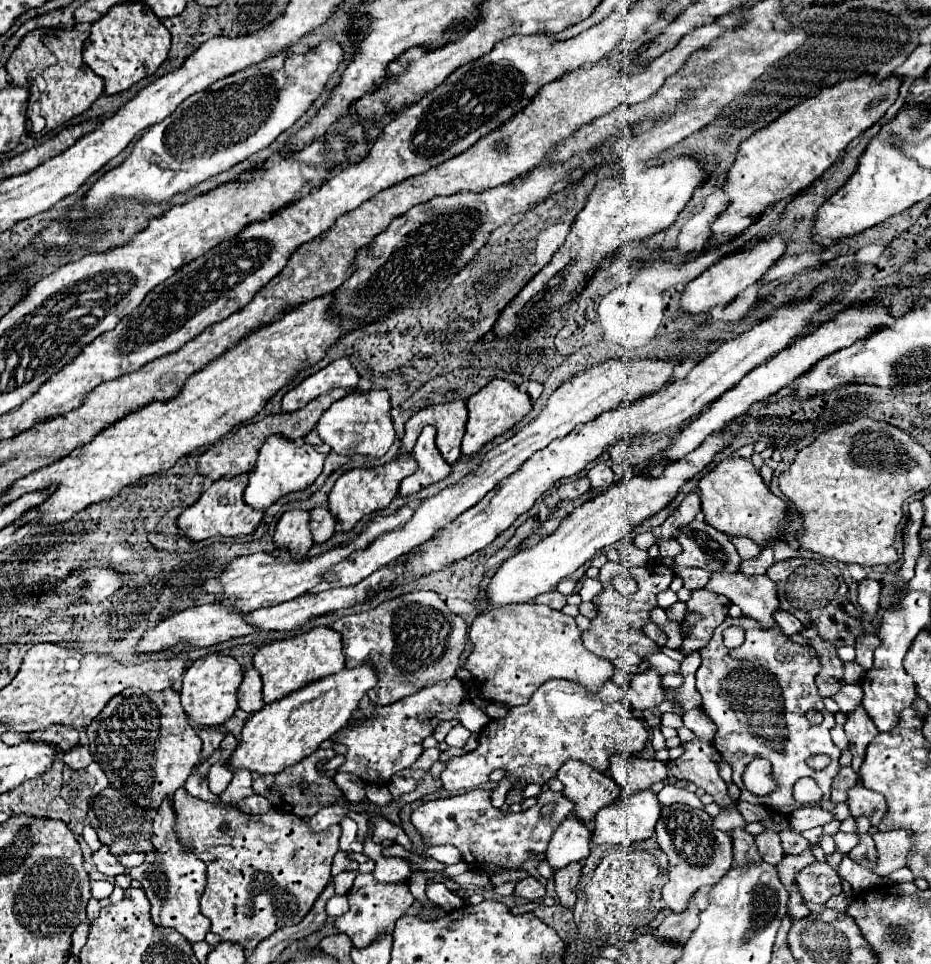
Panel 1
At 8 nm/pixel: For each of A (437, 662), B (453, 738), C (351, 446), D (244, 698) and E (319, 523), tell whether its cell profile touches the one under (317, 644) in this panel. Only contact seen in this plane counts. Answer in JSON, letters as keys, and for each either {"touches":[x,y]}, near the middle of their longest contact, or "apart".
{"A":{"touches":[336,630]},"B":"apart","C":"apart","D":{"touches":[261,684]},"E":"apart"}

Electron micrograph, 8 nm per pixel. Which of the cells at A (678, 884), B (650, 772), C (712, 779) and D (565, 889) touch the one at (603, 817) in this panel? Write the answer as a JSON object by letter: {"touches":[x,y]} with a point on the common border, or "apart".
{"A":{"touches":[659,814]},"B":{"touches":[634,791]},"C":"apart","D":"apart"}

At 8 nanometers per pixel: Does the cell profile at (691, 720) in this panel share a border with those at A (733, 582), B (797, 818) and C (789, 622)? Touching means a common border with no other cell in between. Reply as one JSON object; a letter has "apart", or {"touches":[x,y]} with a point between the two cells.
{"A":"apart","B":"apart","C":"apart"}

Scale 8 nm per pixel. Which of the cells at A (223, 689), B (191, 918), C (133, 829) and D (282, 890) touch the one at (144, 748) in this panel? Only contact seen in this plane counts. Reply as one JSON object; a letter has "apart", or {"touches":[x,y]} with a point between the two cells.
{"A":{"touches":[182,706]},"B":{"touches":[161,802]},"C":{"touches":[119,791]},"D":{"touches":[176,790]}}

